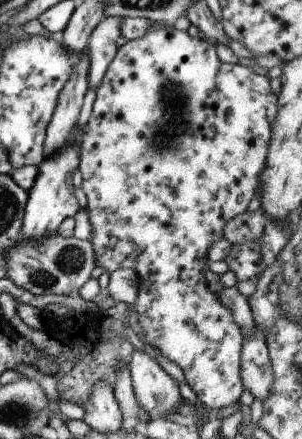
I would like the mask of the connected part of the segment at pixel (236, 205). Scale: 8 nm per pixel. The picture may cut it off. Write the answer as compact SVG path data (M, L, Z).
M152 21L152 28L144 34L144 36L140 36L140 38L136 38L134 40L126 41L126 43L119 48L117 48L116 52L114 53L114 58L110 60L110 64L108 64L106 68L106 72L104 72L104 76L100 84L98 84L97 88L95 89L95 98L92 104L92 109L90 116L87 120L85 127L83 128L81 139L79 140L79 155L78 158L80 162L78 163L78 170L81 173L81 184L80 189L84 193L86 197L86 209L88 216L88 224L91 227L91 237L88 242L91 244L93 250L93 257L94 257L94 264L102 268L102 272L106 272L107 274L111 273L112 271L118 269L132 269L136 273L137 278L137 288L136 288L136 298L134 298L134 310L136 311L137 322L139 327L142 331L142 336L145 343L152 346L155 350L160 350L160 354L168 360L168 362L172 362L182 370L182 374L190 388L196 394L200 403L206 407L207 409L215 409L216 412L219 410L221 411L228 411L231 409L232 406L238 401L240 398L240 394L242 394L242 384L240 384L240 377L239 377L239 358L241 353L241 346L243 343L243 337L240 335L239 327L236 325L236 322L232 319L232 314L230 310L228 310L218 299L218 294L210 291L210 286L207 285L206 282L206 274L203 269L208 267L207 263L207 250L211 246L213 242L217 242L222 238L222 230L224 224L230 218L234 218L234 216L238 216L238 214L242 214L242 212L246 211L248 208L248 202L252 200L252 196L258 187L258 174L262 172L262 166L264 166L264 162L266 160L266 146L268 146L268 142L270 140L270 132L271 126L274 122L274 118L277 113L277 95L271 92L269 79L260 74L256 74L255 71L252 69L240 66L240 65L231 65L230 63L221 62L216 54L214 53L215 46L204 39L200 39L199 37L190 37L188 33L184 30L177 30L174 26L166 26L162 22L155 22Z

